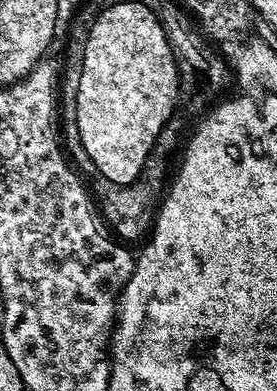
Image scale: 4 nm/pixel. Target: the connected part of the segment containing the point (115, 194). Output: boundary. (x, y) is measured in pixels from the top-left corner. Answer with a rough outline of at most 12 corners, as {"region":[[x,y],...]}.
{"region":[[169,118],[135,181],[91,188],[104,223],[122,241],[152,227],[166,161],[183,126]]}

